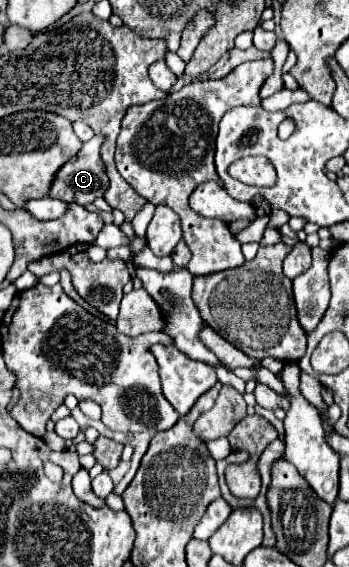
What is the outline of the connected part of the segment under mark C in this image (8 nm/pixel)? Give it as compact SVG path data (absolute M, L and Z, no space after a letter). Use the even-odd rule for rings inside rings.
M94 135L82 145L78 155L58 171L50 197L64 199L66 203L74 201L84 207L104 195L108 189L108 177L100 159L102 141L102 135Z

